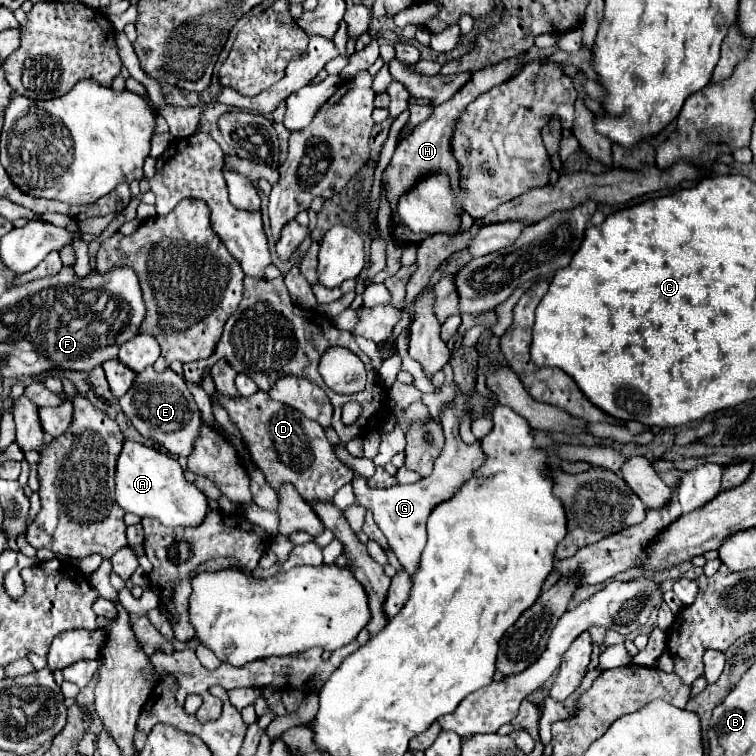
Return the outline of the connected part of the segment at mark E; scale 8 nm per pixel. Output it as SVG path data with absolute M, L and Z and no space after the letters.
M154 367L144 369L136 375L132 387L126 391L126 395L120 399L120 407L126 413L126 417L132 421L132 425L146 437L164 447L170 455L176 457L188 457L192 451L192 445L196 441L196 435L200 431L200 411L180 375L174 371L162 371L158 373Z

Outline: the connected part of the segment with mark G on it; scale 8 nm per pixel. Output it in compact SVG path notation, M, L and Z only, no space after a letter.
M474 391L474 399L468 399L462 393L458 393L454 405L446 407L442 411L440 425L444 429L446 443L440 451L440 457L436 459L432 475L416 481L414 485L394 485L390 489L372 489L372 487L366 485L364 477L358 477L358 479L352 481L356 501L374 513L376 525L386 535L390 549L398 557L400 565L410 573L410 577L414 577L416 569L420 567L420 553L426 545L426 519L428 519L428 515L432 513L432 509L436 505L440 505L442 501L448 501L456 491L460 491L460 485L464 485L464 481L468 481L476 473L480 463L484 463L481 445L477 444L477 449L466 449L466 443L460 439L460 433L458 433L460 417L466 413L468 403L472 407L472 417L478 417L484 405L490 405L490 407L496 405L496 401L484 399L476 391Z

